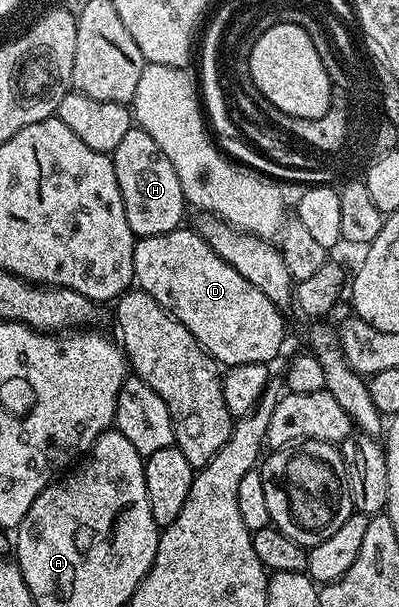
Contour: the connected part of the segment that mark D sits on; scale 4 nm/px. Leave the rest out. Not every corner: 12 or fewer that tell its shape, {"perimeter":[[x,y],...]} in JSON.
{"perimeter":[[192,227],[142,237],[135,284],[221,366],[272,363],[284,317]]}

